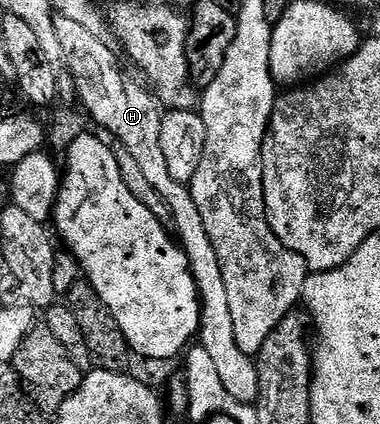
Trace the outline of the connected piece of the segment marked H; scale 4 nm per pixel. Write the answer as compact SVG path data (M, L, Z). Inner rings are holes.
M60 16L56 19L56 27L68 70L76 78L81 105L84 104L89 116L105 130L105 135L113 134L113 139L129 150L148 183L169 206L175 237L186 252L200 292L198 345L206 348L212 358L226 392L230 392L230 396L239 402L255 403L260 396L260 374L256 370L253 355L238 348L238 340L234 336L234 319L230 317L226 280L222 280L222 264L218 264L218 252L214 252L214 243L206 233L206 224L198 212L198 204L194 204L191 189L185 183L174 180L174 176L170 176L170 168L166 168L166 155L162 152L162 107L156 95L147 85L128 83L115 52L107 46L109 43L96 38L94 32L89 32L87 28L82 28L78 20Z

